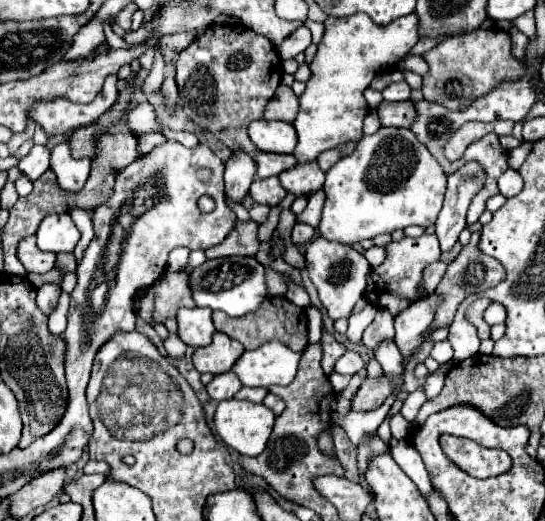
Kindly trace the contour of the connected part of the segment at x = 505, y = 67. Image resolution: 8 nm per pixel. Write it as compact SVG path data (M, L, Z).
M498 27L496 29L476 29L470 33L462 33L462 35L452 35L446 41L438 43L428 53L424 53L424 59L430 65L430 73L422 79L424 99L446 105L448 109L464 109L468 101L486 95L494 85L498 85L498 81L514 79L522 75L522 63L518 63L510 55L510 35L506 31L500 31Z

